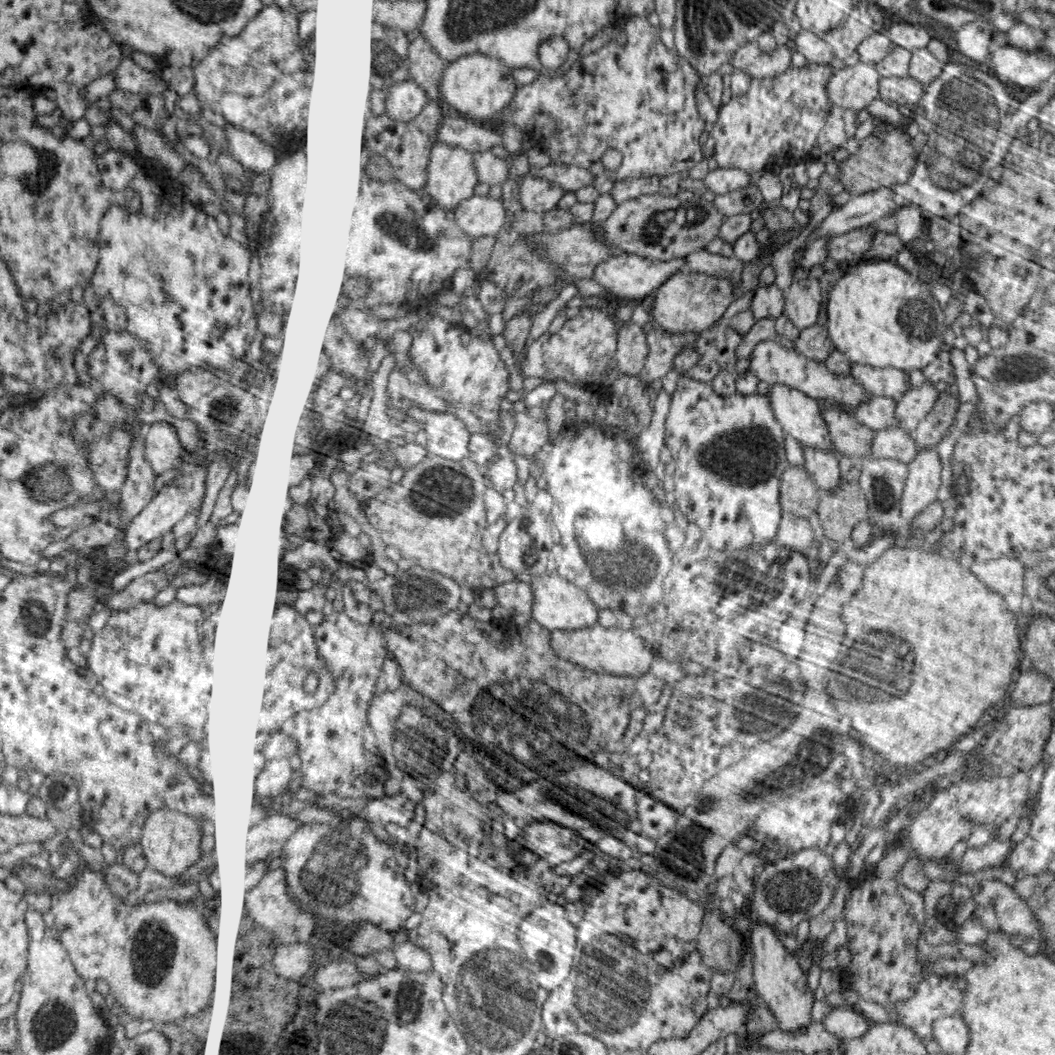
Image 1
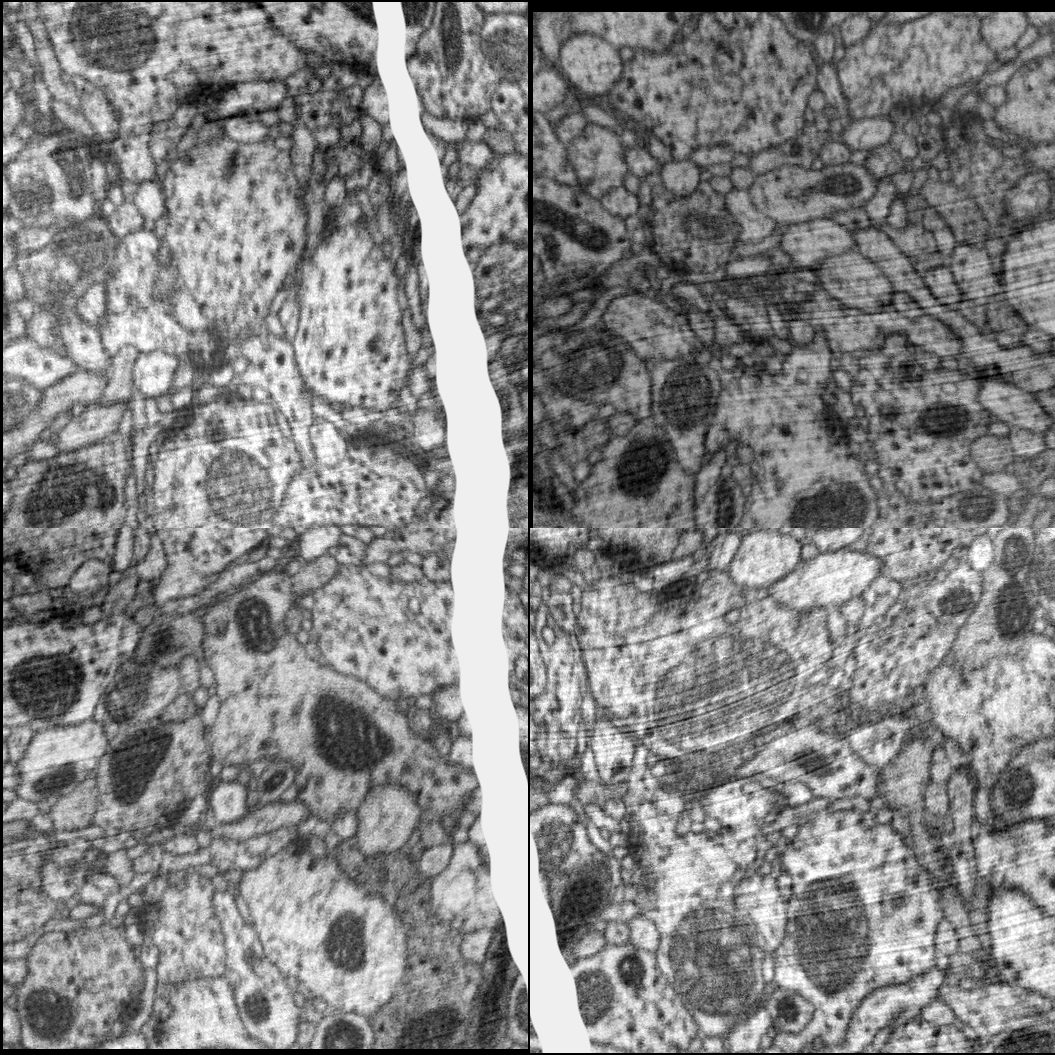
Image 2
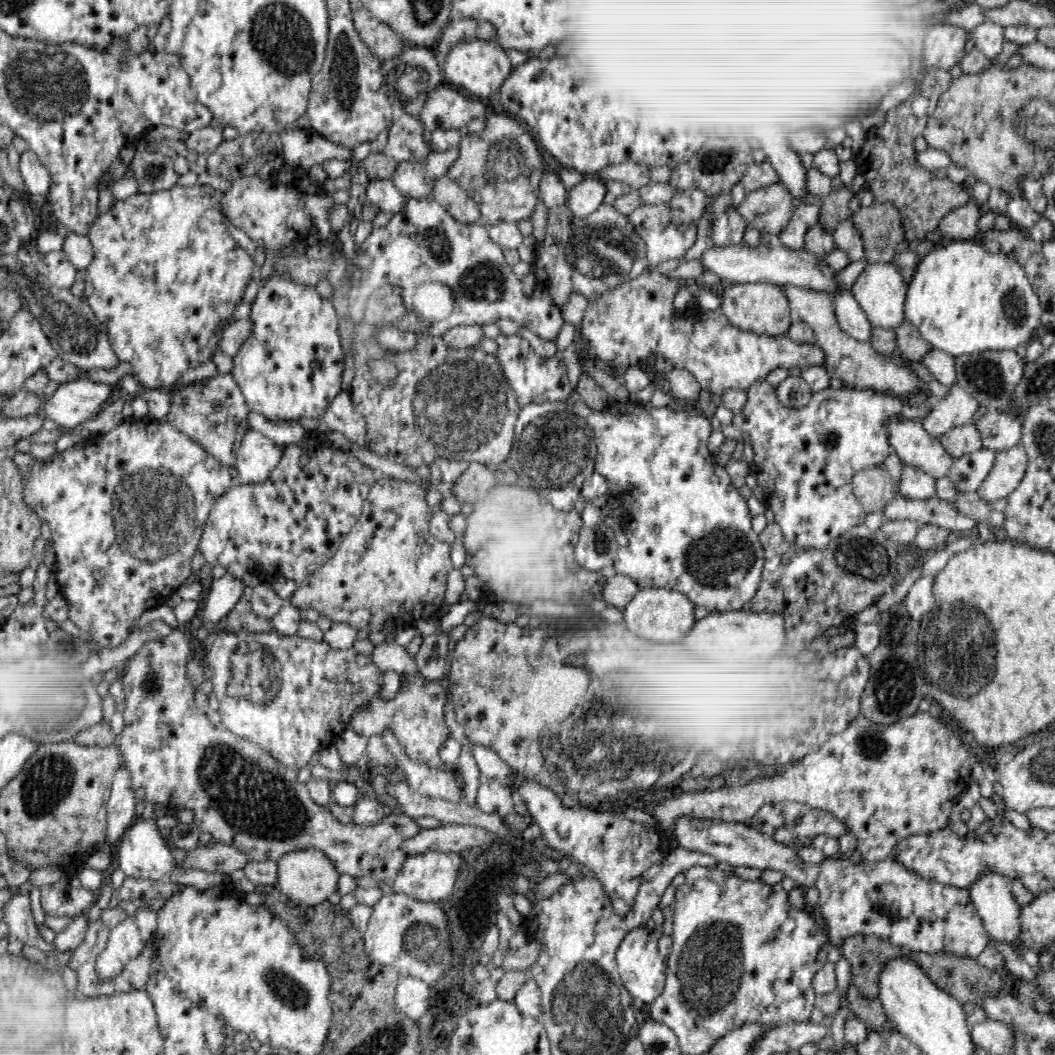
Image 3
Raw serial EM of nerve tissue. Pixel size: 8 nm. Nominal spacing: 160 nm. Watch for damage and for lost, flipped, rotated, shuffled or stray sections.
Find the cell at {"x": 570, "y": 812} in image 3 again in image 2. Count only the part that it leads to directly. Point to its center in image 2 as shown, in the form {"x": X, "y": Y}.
{"x": 742, "y": 805}

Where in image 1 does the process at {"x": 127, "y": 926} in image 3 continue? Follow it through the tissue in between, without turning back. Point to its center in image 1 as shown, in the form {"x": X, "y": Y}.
{"x": 61, "y": 1034}

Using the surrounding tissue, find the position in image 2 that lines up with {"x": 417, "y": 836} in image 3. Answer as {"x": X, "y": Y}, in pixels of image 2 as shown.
{"x": 549, "y": 791}

